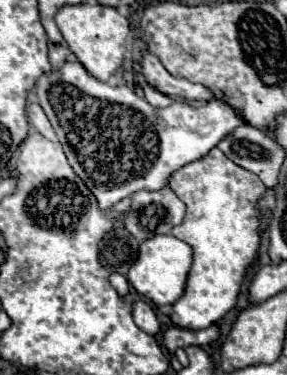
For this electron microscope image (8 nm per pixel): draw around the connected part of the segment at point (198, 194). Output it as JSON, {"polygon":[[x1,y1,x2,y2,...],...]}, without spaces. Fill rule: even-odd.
{"polygon":[[213,147,205,157,177,169,169,177,169,187,187,207,183,223,173,227,171,233,187,241,193,249,193,265,187,275,185,291,171,305,169,317,175,325,197,331,221,321,237,303,245,269,259,249,255,201,265,191,265,185,255,173,233,165,219,147]]}

